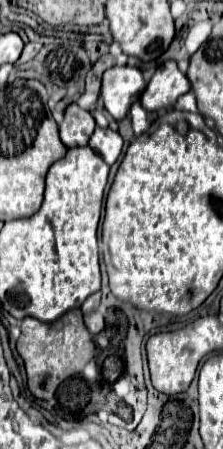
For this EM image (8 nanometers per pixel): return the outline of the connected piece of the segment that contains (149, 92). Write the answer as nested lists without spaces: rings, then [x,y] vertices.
[[[166,61],[156,69],[140,101],[146,111],[158,111],[172,107],[176,99],[188,91],[190,91],[188,77],[180,73],[176,61]]]

